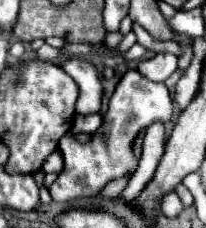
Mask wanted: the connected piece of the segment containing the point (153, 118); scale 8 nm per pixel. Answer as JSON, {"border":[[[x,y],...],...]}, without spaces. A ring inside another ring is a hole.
{"border":[[[130,69],[120,83],[116,85],[114,95],[110,97],[108,111],[104,121],[88,143],[78,143],[72,133],[60,139],[60,153],[64,155],[64,169],[58,179],[48,187],[52,201],[70,203],[80,197],[98,195],[110,181],[134,175],[138,167],[138,157],[134,153],[134,141],[142,129],[152,123],[168,123],[174,111],[174,101],[164,83],[150,83],[146,77],[138,75],[136,69]]]}

